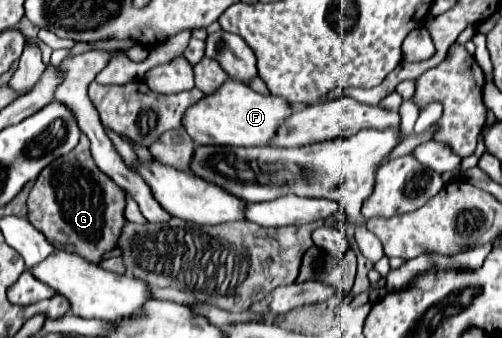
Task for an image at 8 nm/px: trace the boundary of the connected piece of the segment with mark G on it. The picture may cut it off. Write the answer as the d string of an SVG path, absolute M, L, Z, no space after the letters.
M83 135L79 145L47 165L31 193L29 193L29 223L33 223L45 237L61 251L71 251L81 255L91 263L99 263L101 255L111 251L117 243L119 231L125 223L123 219L123 191L113 185L113 181L99 171L89 153L89 139Z

